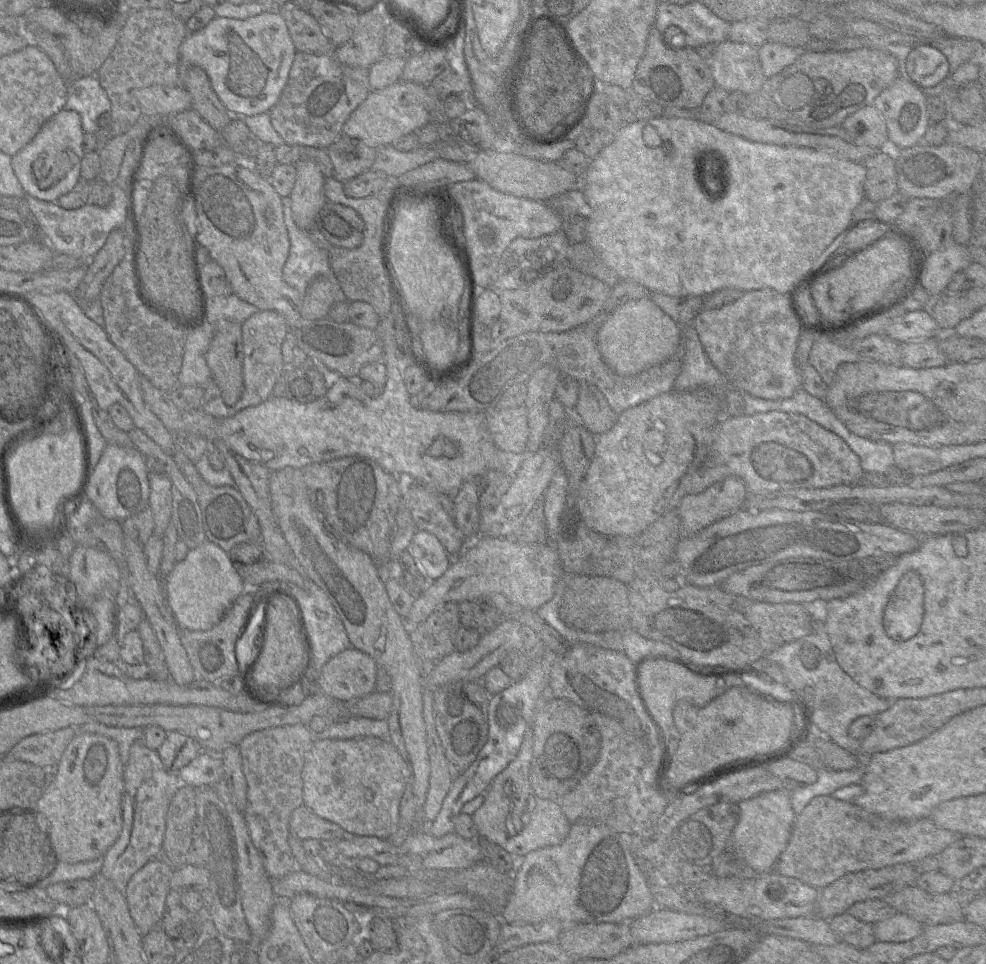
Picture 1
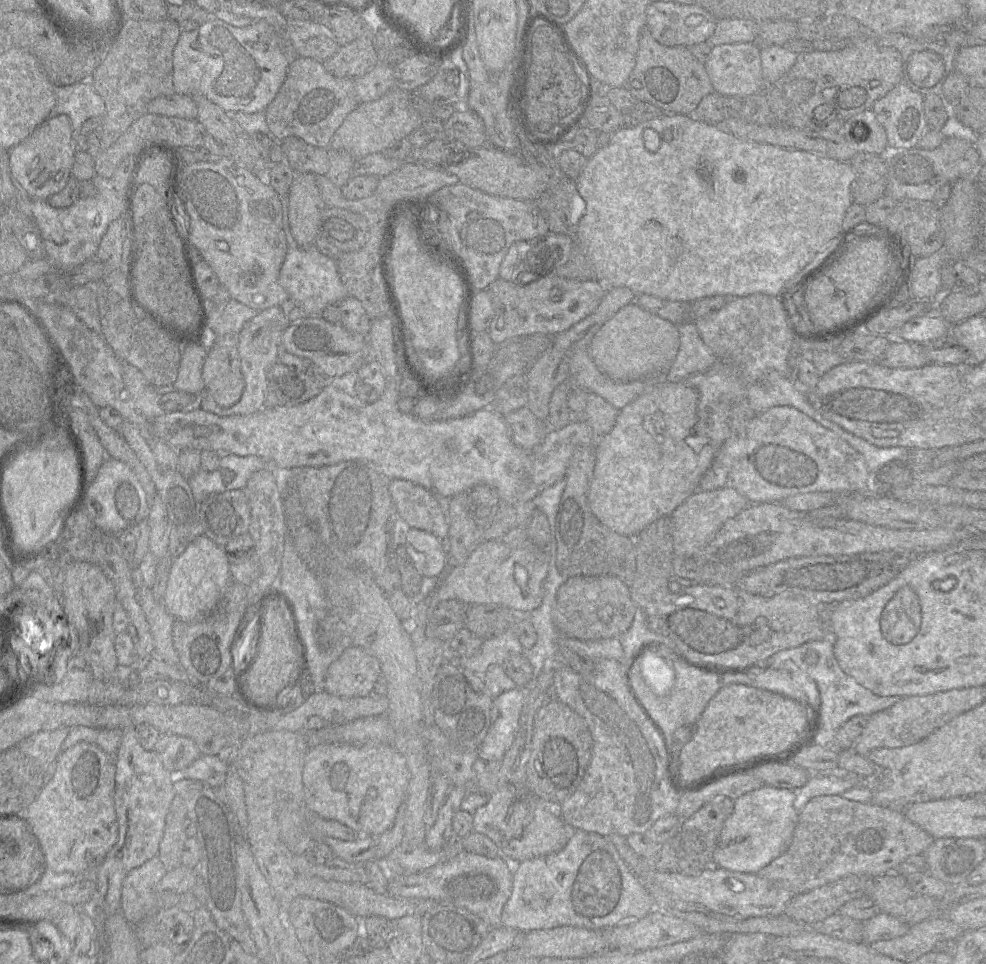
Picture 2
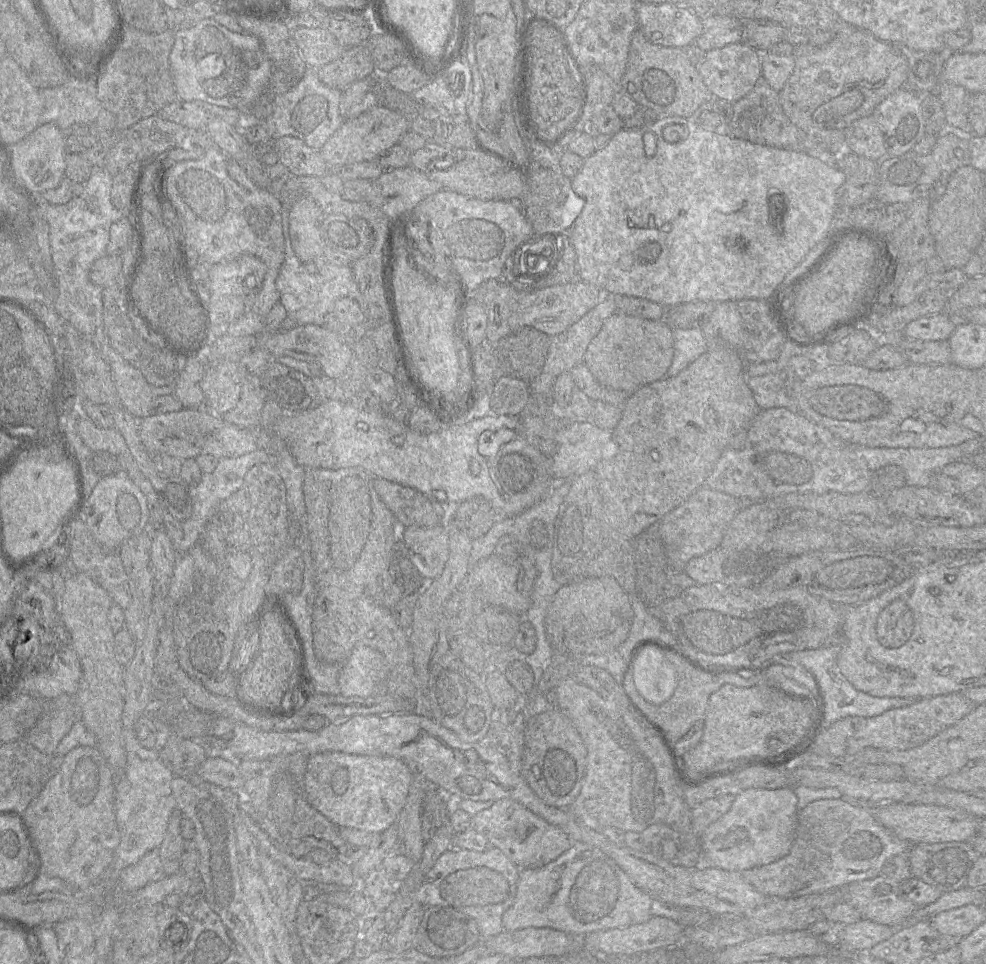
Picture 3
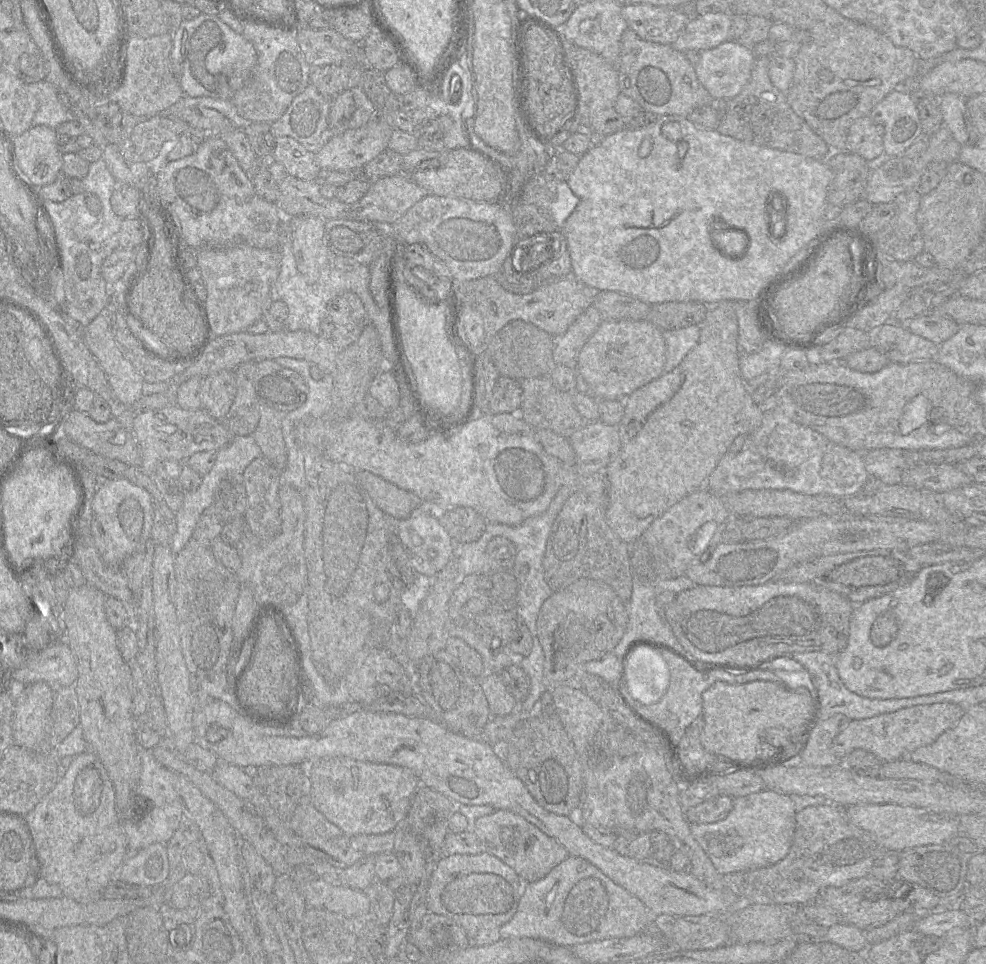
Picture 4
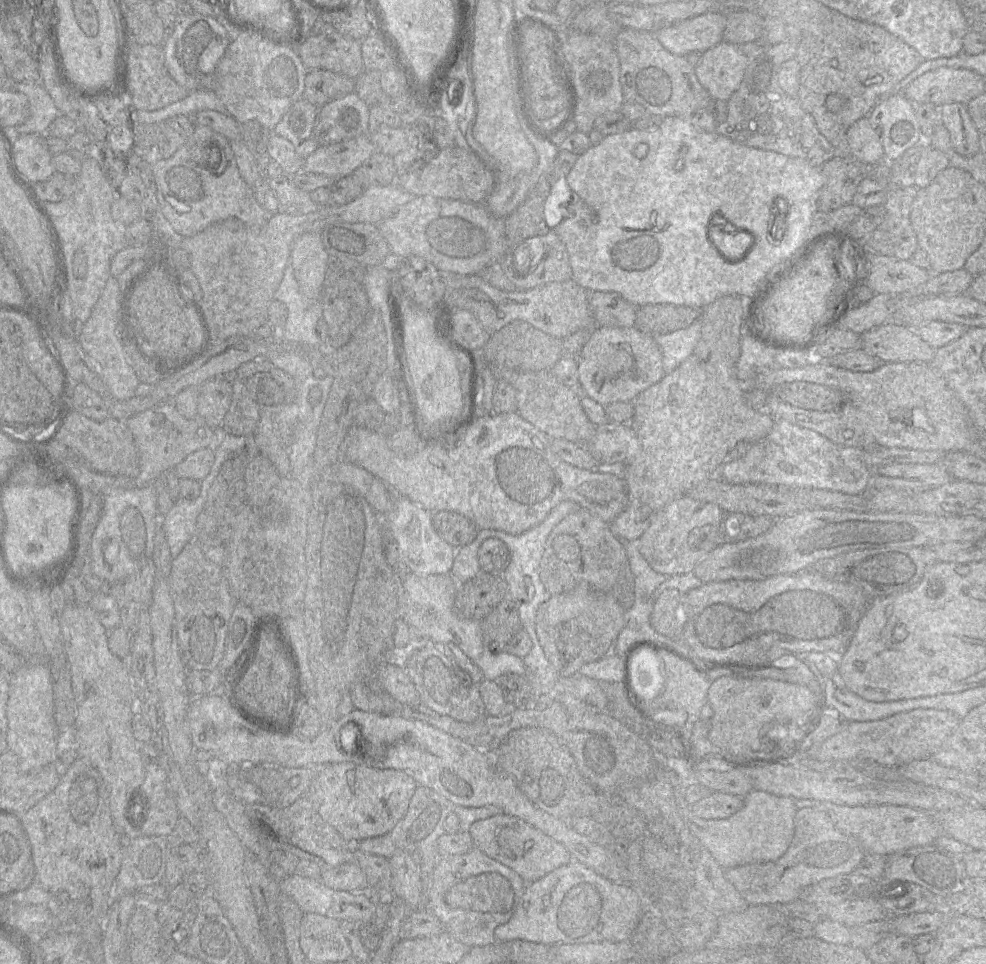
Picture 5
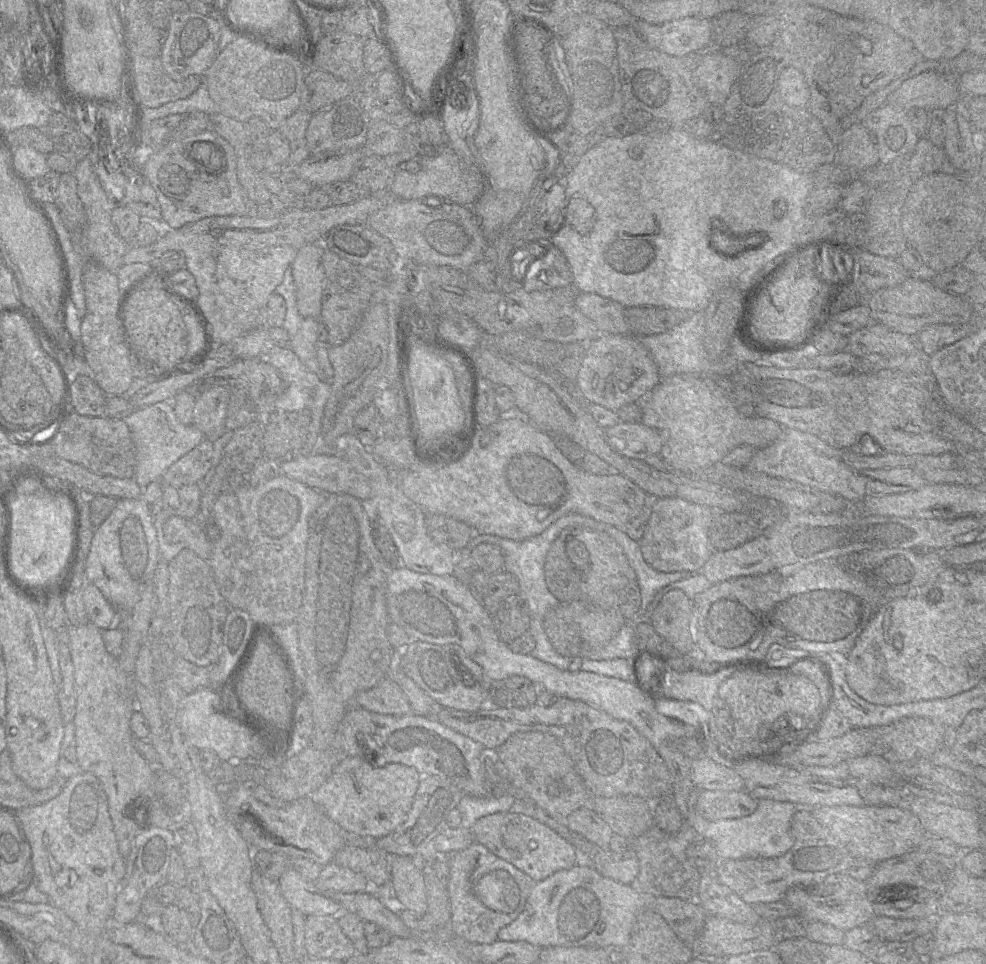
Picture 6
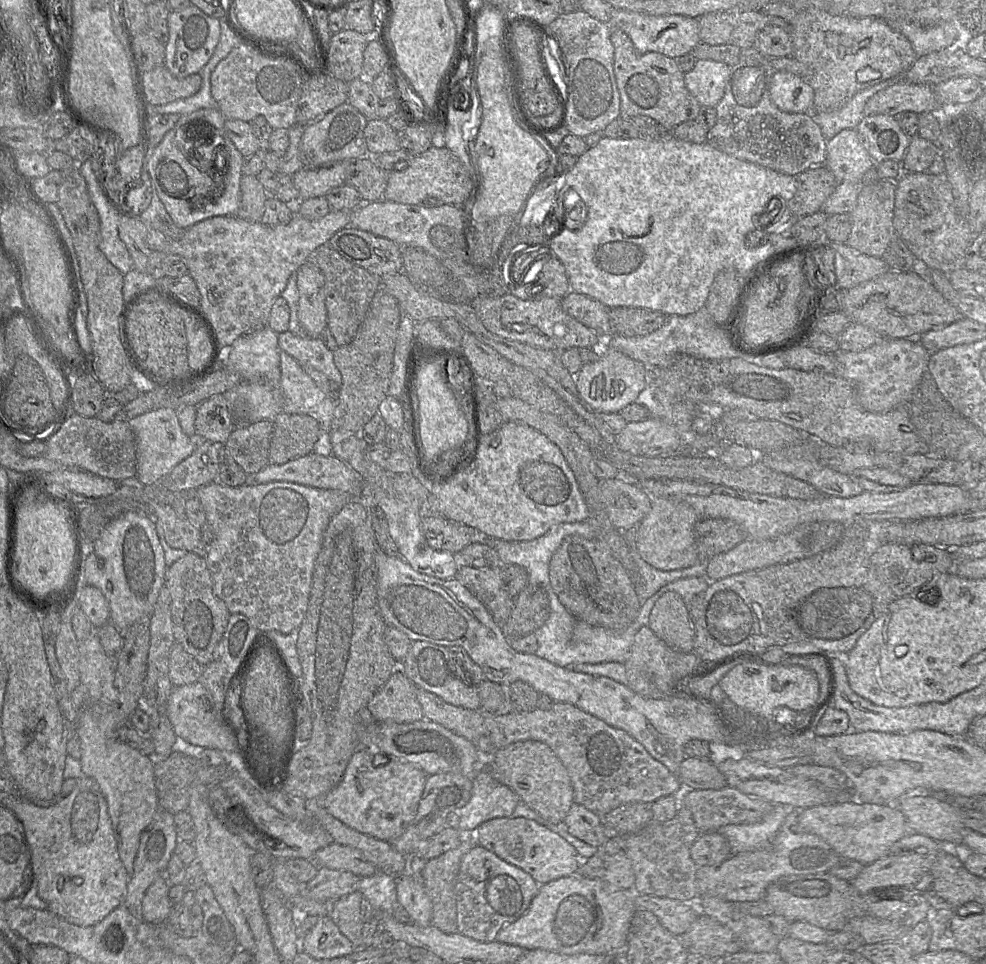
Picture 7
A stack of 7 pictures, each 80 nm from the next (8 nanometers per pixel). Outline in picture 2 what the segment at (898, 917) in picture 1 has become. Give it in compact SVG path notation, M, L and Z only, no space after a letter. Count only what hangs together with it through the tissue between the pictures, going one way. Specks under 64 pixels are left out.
M879 913L875 917L862 923L862 943L867 945L901 937L908 932L910 927L910 925L900 919L884 913Z

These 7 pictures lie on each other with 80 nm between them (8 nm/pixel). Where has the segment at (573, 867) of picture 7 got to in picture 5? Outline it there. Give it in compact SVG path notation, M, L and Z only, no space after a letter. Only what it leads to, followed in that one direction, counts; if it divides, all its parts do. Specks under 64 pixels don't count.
M504 812L474 822L469 829L469 833L472 837L474 848L511 868L527 883L535 882L573 860L564 845L521 818Z

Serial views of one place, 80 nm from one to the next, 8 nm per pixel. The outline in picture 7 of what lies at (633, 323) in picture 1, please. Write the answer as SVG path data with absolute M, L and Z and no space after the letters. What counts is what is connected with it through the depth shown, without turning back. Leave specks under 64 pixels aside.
M608 348L597 361L582 364L575 376L576 387L583 400L599 413L617 413L636 401L647 386L647 370L644 364L626 354Z

